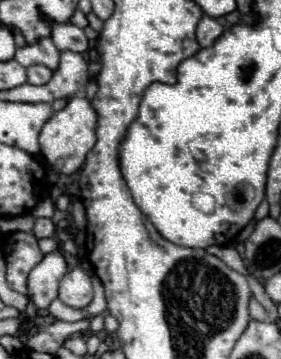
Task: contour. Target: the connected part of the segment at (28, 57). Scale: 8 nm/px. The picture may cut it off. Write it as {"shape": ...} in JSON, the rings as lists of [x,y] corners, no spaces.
{"shape":[[[42,38],[38,44],[18,48],[16,62],[26,68],[32,64],[42,64],[50,70],[56,70],[60,64],[60,50],[54,46],[54,42],[50,38]]]}

